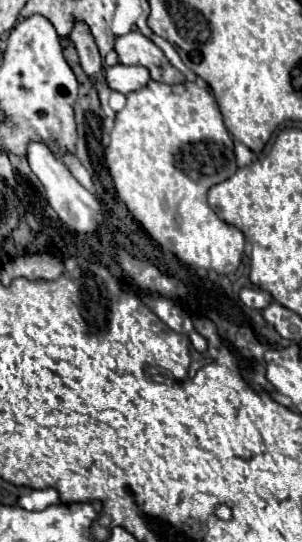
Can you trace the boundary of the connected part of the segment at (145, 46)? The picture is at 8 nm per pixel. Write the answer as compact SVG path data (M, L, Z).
M130 31L122 37L116 37L114 49L118 53L120 63L124 65L144 65L150 71L150 77L160 83L182 83L184 75L170 65L164 51L150 41L140 31Z

